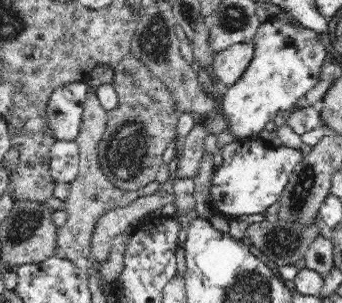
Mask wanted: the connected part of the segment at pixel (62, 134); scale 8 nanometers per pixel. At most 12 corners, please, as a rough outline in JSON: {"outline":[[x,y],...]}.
{"outline":[[85,81],[57,87],[43,120],[56,140],[77,138]]}

